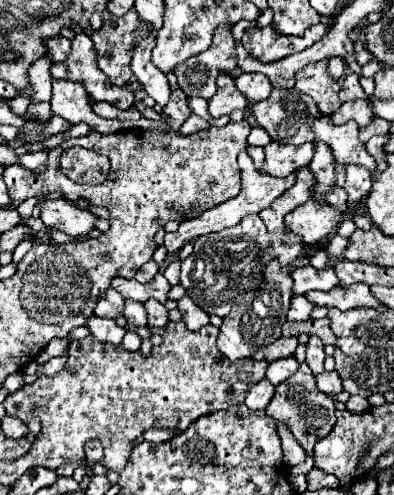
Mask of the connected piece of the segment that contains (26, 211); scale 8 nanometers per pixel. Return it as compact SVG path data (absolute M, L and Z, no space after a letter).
M38 196L37 198L29 198L16 208L17 212L20 214L23 220L23 223L32 217L32 211L40 198L43 198L43 196Z

